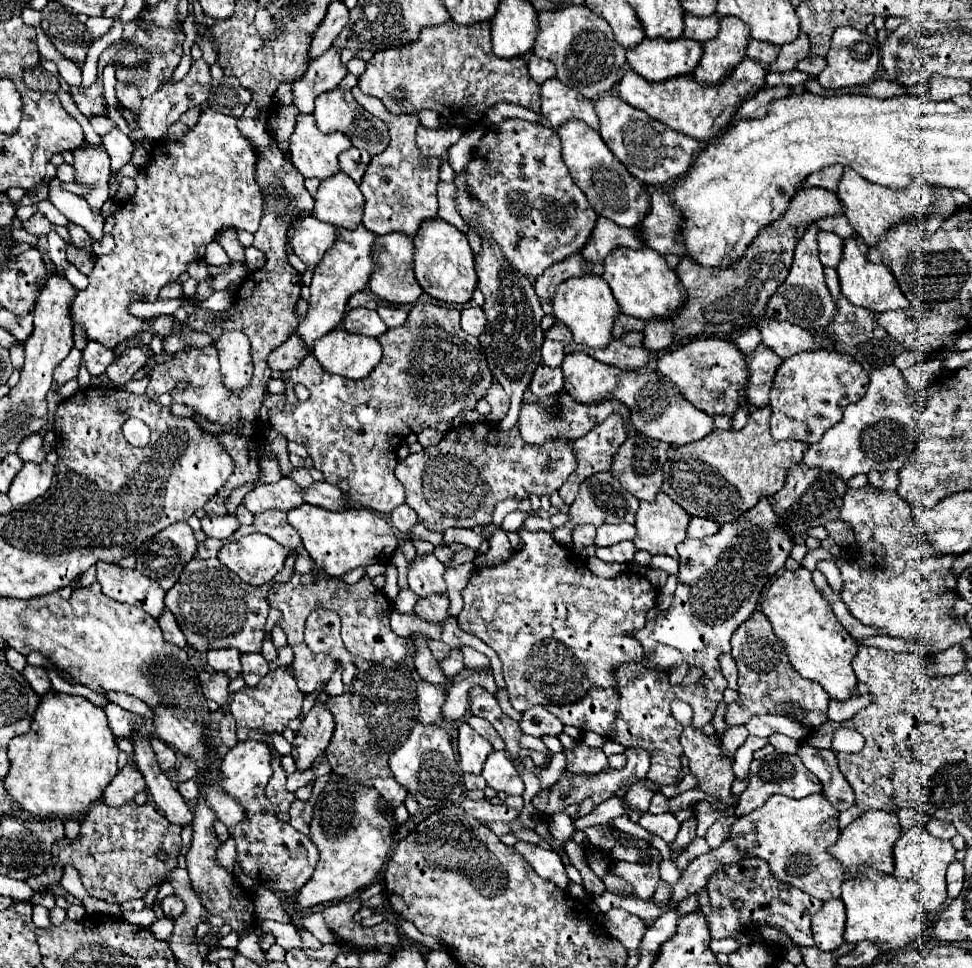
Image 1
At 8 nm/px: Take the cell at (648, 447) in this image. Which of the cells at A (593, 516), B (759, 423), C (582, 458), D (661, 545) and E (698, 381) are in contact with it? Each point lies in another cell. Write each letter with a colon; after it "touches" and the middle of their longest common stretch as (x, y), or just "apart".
A: touches (623, 486)
B: touches (662, 468)
C: touches (616, 451)
D: touches (652, 501)
E: apart

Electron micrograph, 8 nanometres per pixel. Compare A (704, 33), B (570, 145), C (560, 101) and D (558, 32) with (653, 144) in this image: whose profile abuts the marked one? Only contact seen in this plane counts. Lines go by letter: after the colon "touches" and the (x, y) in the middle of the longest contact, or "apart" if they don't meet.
A: apart
B: touches (619, 160)
C: touches (596, 115)
D: touches (603, 95)

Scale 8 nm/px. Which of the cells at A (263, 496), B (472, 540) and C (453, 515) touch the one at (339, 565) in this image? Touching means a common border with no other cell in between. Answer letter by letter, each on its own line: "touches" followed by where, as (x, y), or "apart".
A: touches (296, 507)
B: apart
C: apart

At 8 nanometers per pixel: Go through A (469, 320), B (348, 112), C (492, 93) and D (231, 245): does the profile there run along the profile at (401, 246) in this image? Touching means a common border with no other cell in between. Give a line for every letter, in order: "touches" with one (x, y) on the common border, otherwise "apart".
A: apart
B: apart
C: apart
D: apart

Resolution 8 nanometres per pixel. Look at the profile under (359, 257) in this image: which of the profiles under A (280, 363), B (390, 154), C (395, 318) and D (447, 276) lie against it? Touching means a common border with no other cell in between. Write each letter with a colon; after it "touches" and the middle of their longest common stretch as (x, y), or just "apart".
A: touches (302, 341)
B: touches (368, 230)
C: apart
D: apart

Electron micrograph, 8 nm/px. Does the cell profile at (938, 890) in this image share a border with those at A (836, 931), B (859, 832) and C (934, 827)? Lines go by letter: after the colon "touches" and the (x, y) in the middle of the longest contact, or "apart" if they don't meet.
A: apart
B: touches (892, 853)
C: touches (936, 836)

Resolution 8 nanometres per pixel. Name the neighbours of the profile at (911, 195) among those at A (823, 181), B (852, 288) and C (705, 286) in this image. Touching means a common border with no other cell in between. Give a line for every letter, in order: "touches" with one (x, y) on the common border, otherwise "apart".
A: touches (840, 179)
B: touches (863, 240)
C: touches (840, 202)

